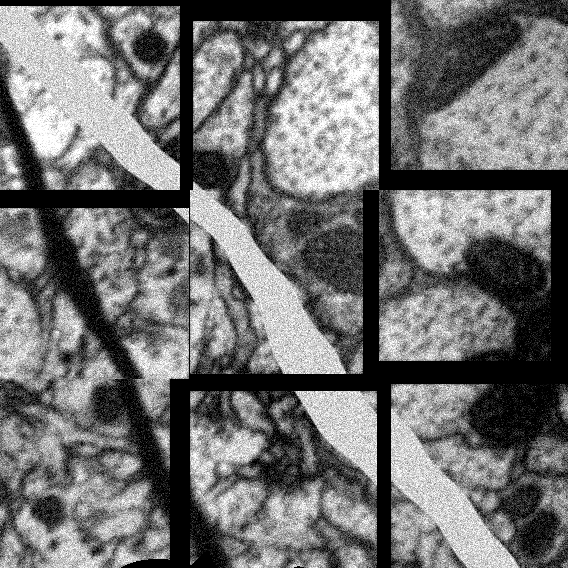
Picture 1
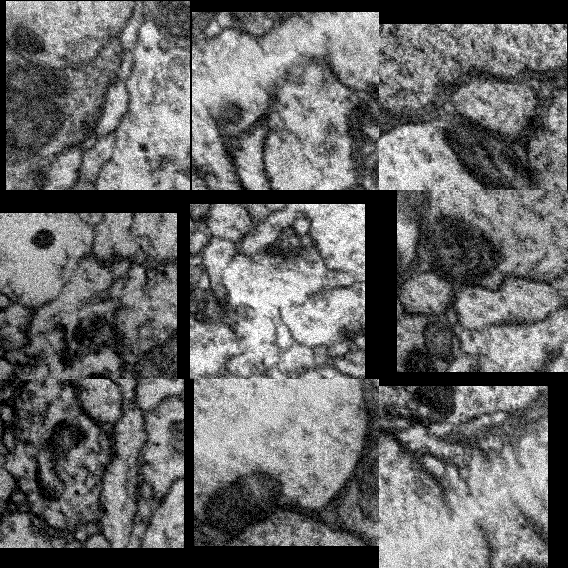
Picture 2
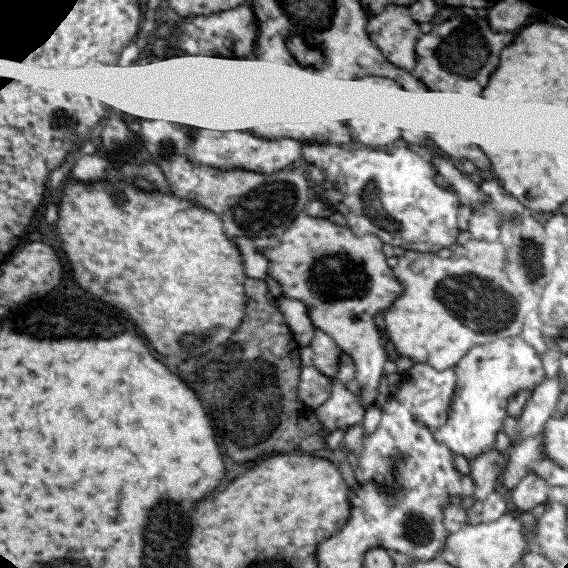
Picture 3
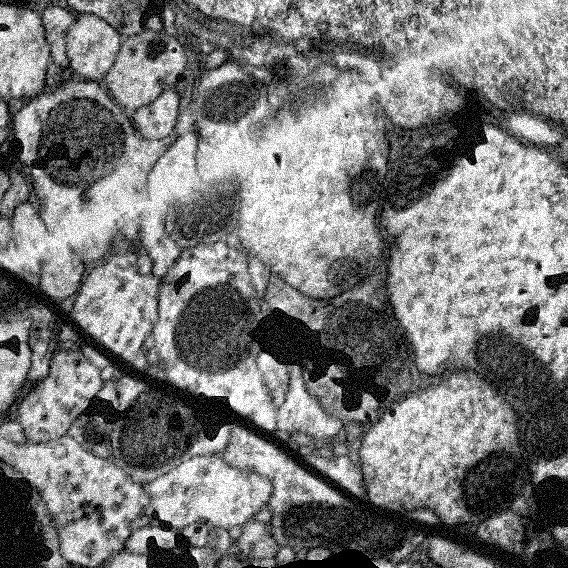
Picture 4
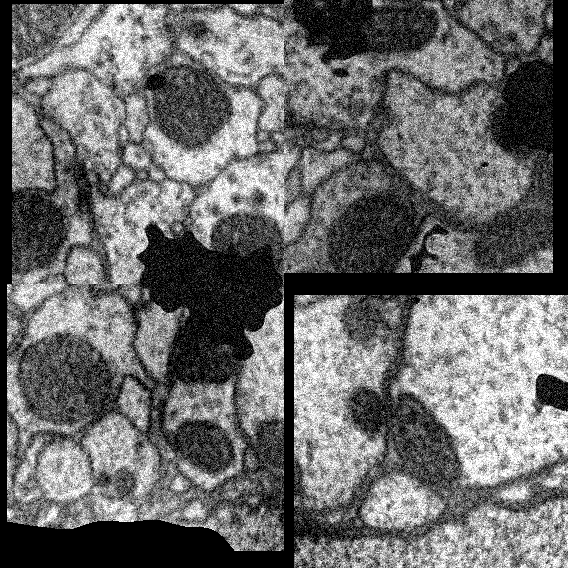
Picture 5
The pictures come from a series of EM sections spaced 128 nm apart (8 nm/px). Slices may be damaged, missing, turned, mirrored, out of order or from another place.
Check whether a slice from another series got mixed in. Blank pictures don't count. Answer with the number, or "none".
none

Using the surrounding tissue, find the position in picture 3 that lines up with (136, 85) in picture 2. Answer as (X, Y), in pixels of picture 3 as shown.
(294, 283)

